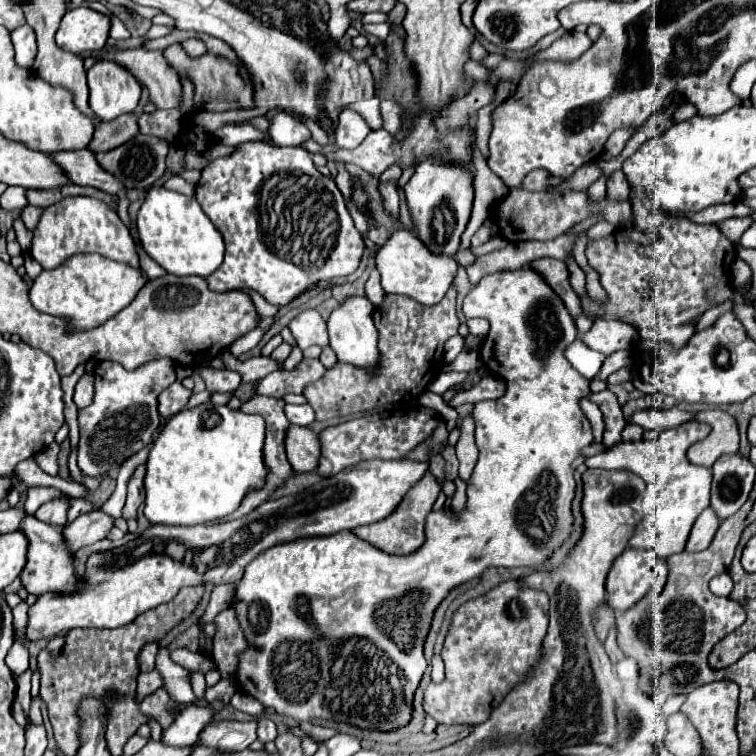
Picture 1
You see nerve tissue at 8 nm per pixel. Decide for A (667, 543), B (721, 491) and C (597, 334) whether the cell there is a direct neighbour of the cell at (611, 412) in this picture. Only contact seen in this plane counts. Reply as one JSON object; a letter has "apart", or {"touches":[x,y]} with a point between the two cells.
{"A":{"touches":[614,444]},"B":"apart","C":"apart"}

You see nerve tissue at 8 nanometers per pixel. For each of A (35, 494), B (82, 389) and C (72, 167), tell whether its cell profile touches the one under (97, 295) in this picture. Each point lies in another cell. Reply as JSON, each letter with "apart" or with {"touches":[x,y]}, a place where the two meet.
{"A":"apart","B":"apart","C":"apart"}

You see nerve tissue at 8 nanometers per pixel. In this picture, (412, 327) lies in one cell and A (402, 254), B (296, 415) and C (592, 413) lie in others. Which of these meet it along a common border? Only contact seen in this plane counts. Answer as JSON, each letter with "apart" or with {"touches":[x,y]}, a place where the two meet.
{"A":{"touches":[417,300]},"B":{"touches":[312,408]},"C":"apart"}

